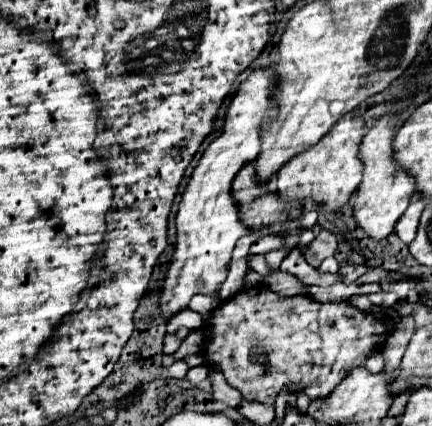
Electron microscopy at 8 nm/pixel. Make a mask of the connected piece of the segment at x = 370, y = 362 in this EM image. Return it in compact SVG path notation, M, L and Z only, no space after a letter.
M381 349L373 351L369 355L369 359L366 359L365 367L372 373L378 373L384 368L384 359Z

